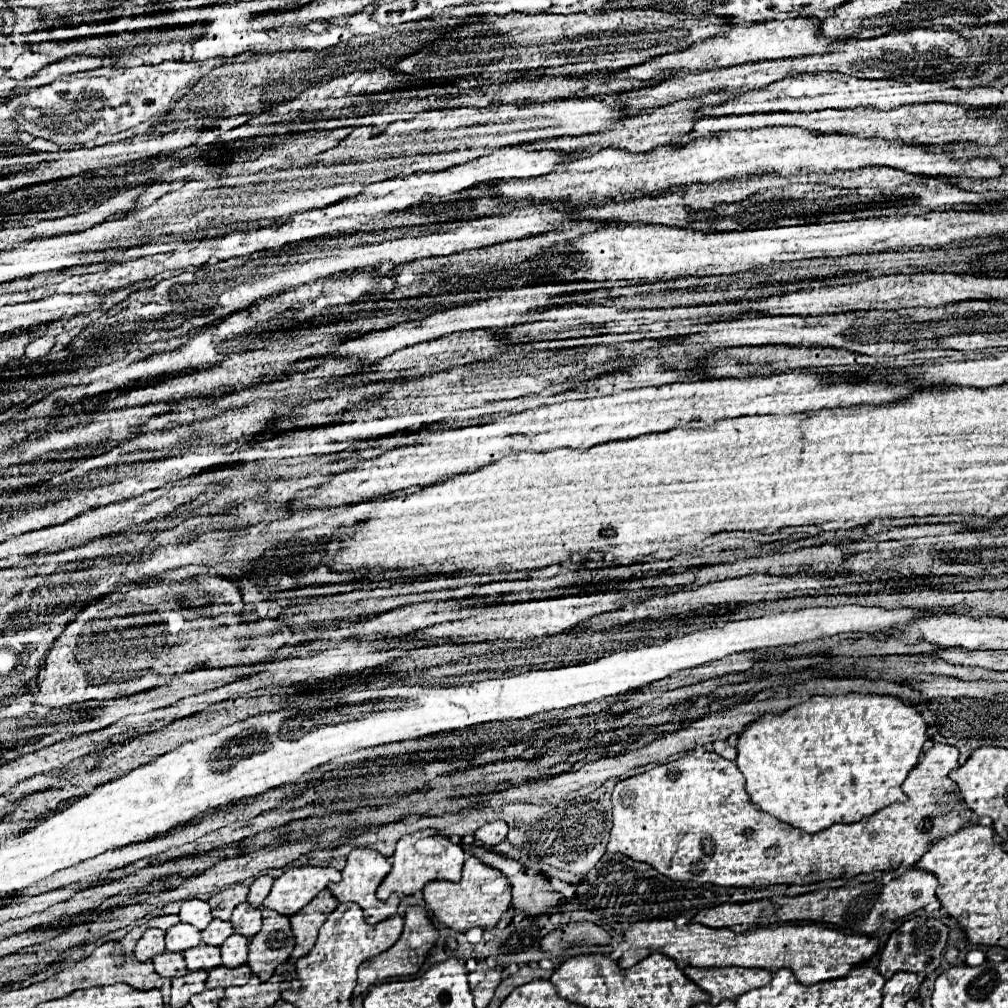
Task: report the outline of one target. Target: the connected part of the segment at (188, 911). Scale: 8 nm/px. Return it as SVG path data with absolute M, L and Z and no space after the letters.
M189 899L189 901L183 901L181 911L179 911L179 919L183 923L197 927L197 929L205 929L213 917L211 917L211 909L209 909L207 901Z

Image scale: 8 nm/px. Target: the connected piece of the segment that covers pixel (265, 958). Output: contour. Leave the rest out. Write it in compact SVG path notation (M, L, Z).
M263 909L263 929L249 941L247 965L259 979L267 981L275 967L289 959L293 945L295 937L291 933L289 917Z

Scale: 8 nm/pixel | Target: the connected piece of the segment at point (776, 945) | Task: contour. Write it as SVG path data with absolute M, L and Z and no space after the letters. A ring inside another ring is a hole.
M639 921L639 925L631 925L631 929L625 931L623 941L631 943L631 947L621 955L619 965L623 969L643 961L649 953L663 953L675 961L683 961L685 965L691 967L759 967L759 969L767 969L767 971L777 971L777 969L791 969L797 977L797 981L811 985L811 983L819 983L819 981L829 981L829 979L837 979L837 977L845 977L855 965L871 959L871 955L877 951L879 943L873 937L867 937L863 934L849 935L837 931L837 929L829 929L829 927L821 927L815 923L807 923L807 925L775 925L775 927L759 927L759 929L749 929L743 933L735 933L727 927L723 929L713 929L713 927L705 927L701 923L689 923L683 929L679 929L673 921Z

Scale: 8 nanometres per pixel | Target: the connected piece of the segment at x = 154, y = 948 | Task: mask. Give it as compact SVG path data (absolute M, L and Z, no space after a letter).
M147 929L143 937L135 945L135 957L139 961L153 959L155 955L165 951L165 941L163 941L163 929Z

